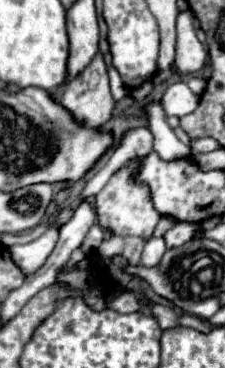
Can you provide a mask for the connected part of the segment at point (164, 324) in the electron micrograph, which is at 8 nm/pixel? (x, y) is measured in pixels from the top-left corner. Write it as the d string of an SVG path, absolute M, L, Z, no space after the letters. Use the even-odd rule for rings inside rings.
M154 304L152 306L152 314L156 316L158 324L162 330L170 330L170 328L178 328L180 322L178 322L178 316L174 314L172 308L166 308L166 306L160 306L160 304Z

